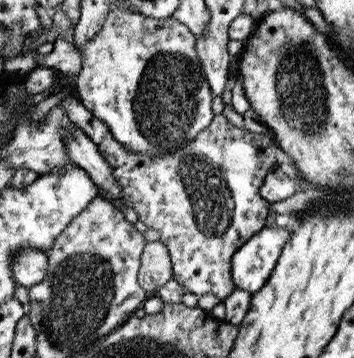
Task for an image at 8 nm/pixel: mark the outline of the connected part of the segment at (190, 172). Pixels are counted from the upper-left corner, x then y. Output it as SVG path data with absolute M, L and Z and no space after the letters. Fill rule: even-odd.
M71 96L59 102L68 116L77 123L78 128L98 146L100 155L110 164L117 186L121 187L125 198L138 214L139 220L160 233L160 241L171 254L173 279L187 293L197 297L212 293L224 301L235 289L231 257L250 237L255 236L264 226L269 215L270 201L259 195L259 189L269 171L276 170L277 143L268 136L256 134L245 128L238 128L228 122L221 113L214 115L212 123L194 141L185 143L178 151L163 153L155 157L144 157L136 150L126 149L114 139L110 127L94 117L80 101Z

